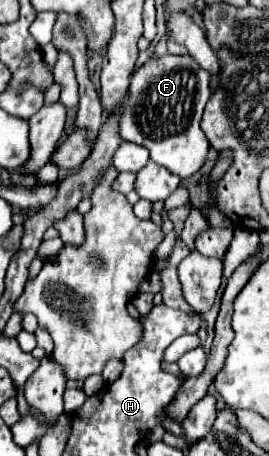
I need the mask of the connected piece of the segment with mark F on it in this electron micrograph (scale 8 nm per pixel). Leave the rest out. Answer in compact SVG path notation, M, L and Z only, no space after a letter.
M162 56L162 58L148 58L130 78L130 100L126 104L126 112L120 120L120 134L122 140L140 144L150 150L150 158L168 168L172 174L180 176L182 180L190 178L198 172L208 156L208 140L200 128L204 106L210 98L210 74L202 70L192 56Z

